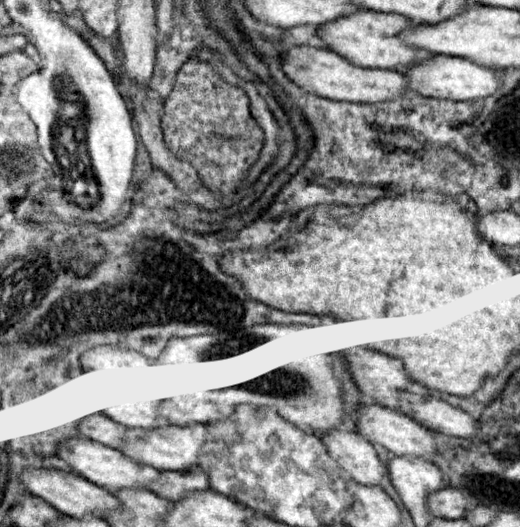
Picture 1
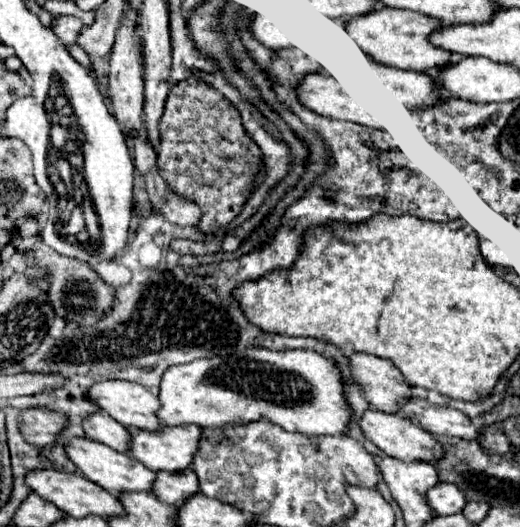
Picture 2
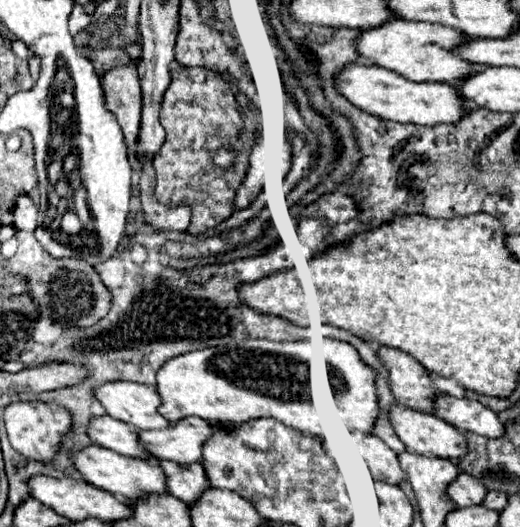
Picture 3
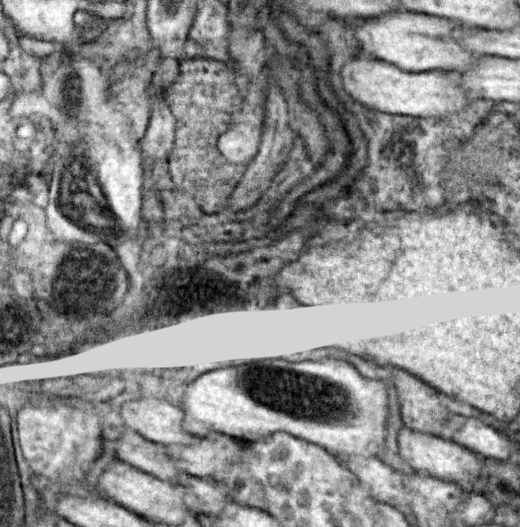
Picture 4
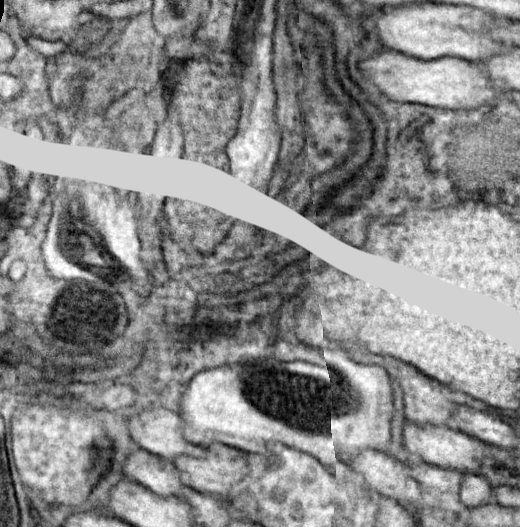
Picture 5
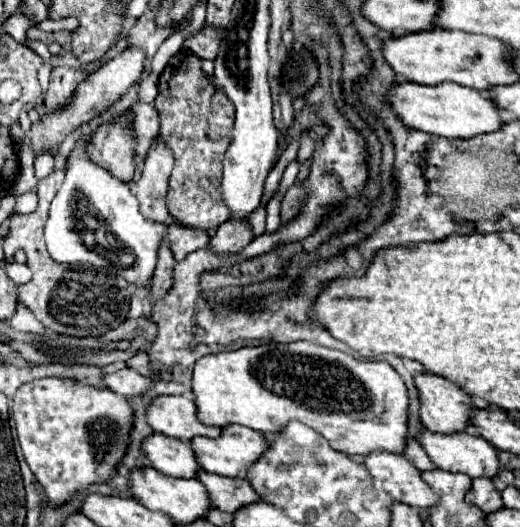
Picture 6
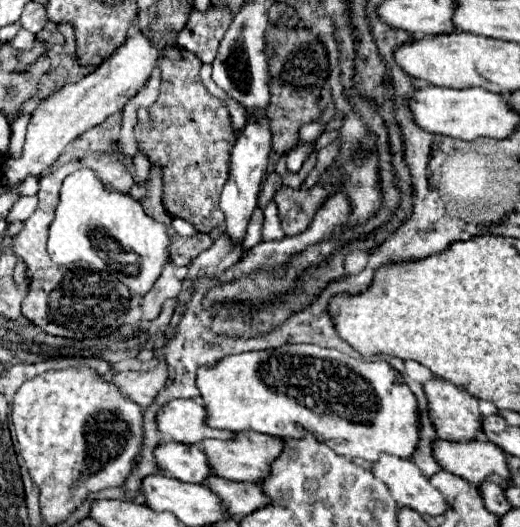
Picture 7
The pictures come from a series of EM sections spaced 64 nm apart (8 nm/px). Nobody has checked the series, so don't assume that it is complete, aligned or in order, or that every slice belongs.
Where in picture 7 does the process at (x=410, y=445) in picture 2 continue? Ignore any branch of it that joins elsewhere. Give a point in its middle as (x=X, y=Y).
(x=479, y=461)

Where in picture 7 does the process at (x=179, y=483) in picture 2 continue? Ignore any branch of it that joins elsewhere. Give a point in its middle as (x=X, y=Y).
(x=240, y=497)

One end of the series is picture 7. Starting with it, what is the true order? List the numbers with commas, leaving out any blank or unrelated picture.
7, 6, 5, 4, 3, 2, 1

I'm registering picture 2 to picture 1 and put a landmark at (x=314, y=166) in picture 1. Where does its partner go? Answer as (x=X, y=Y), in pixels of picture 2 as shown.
(x=312, y=178)

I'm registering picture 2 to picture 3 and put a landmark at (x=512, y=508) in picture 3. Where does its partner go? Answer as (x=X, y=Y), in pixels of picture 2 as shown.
(x=501, y=518)

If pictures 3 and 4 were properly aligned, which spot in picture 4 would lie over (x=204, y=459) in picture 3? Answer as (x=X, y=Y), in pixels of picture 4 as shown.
(x=215, y=470)

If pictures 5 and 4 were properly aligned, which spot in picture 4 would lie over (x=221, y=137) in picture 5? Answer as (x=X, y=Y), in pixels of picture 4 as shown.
(x=212, y=132)

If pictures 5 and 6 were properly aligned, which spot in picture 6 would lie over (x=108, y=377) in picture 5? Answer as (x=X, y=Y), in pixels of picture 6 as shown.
(x=110, y=360)

